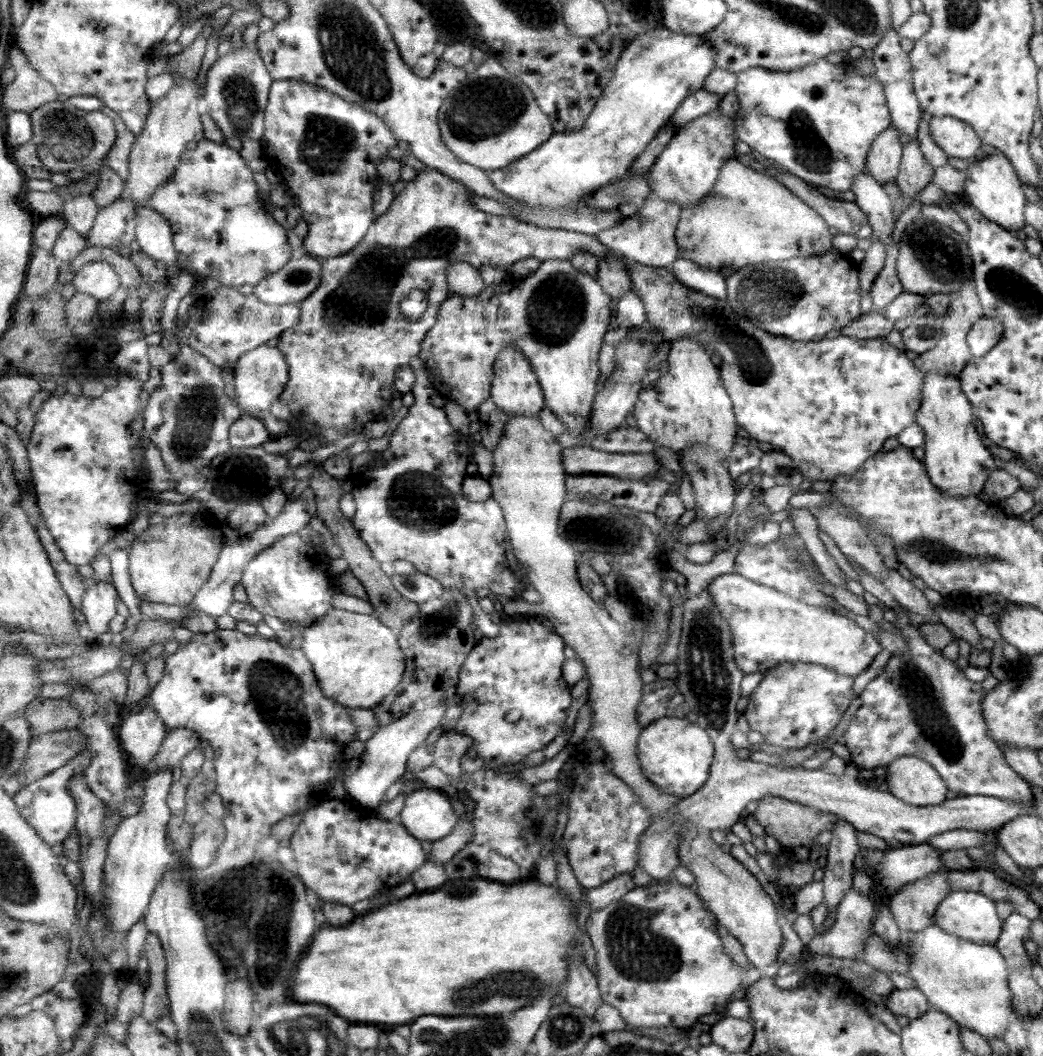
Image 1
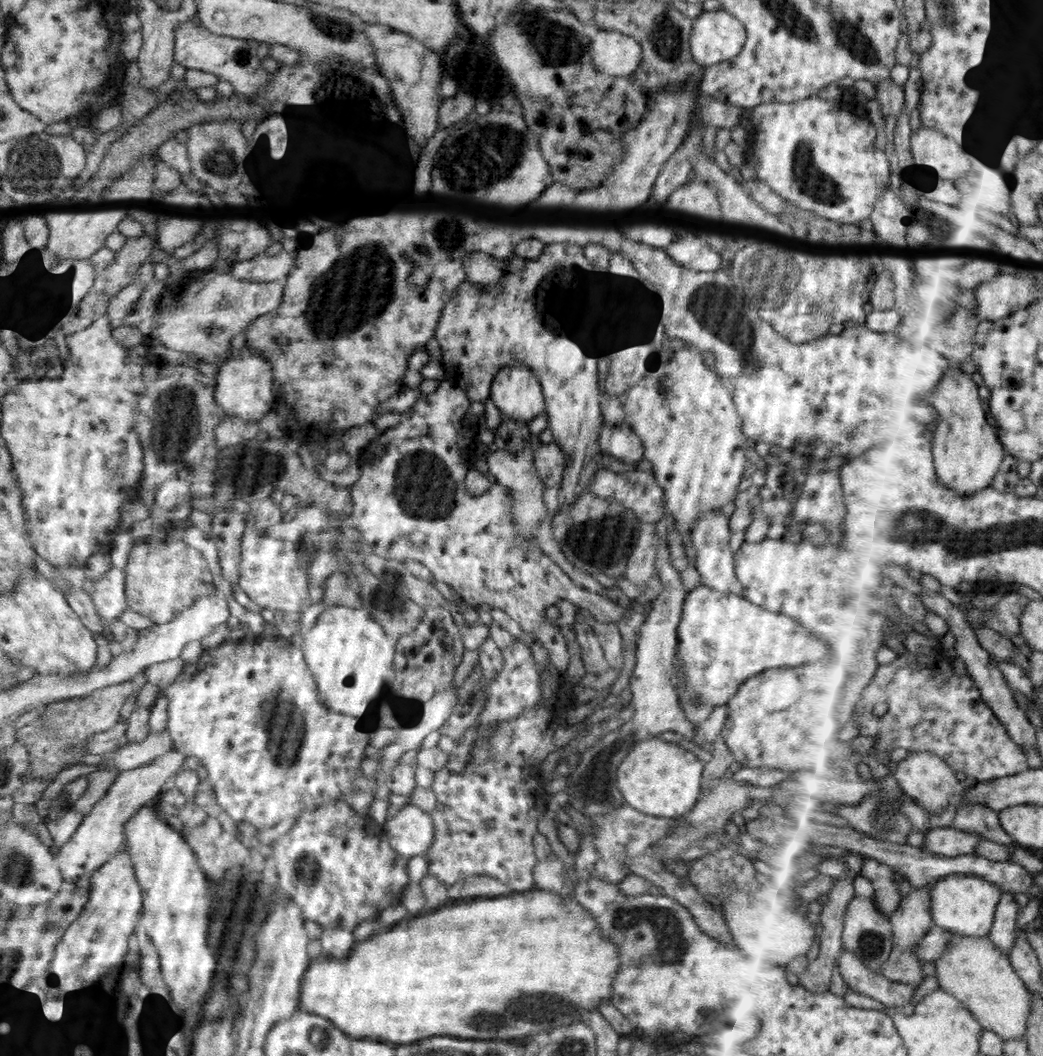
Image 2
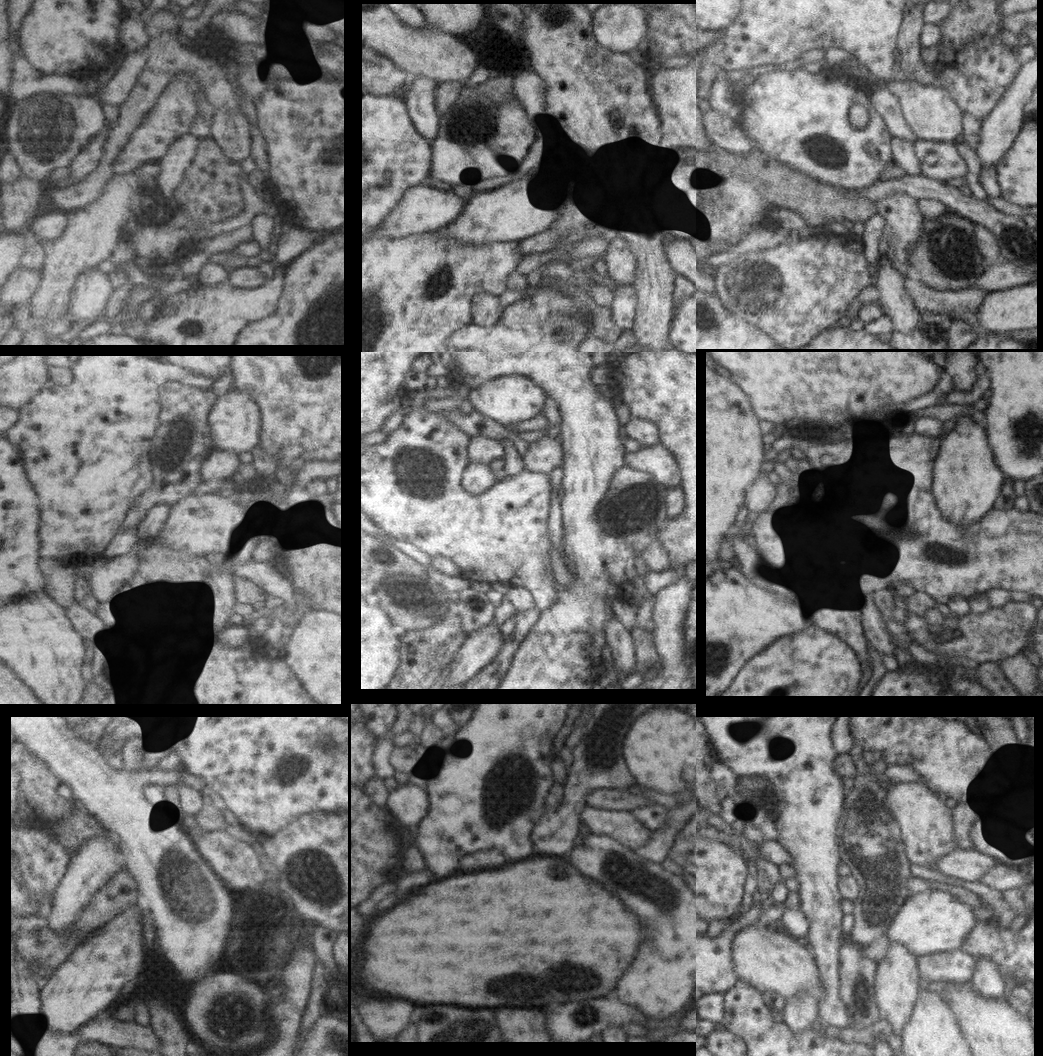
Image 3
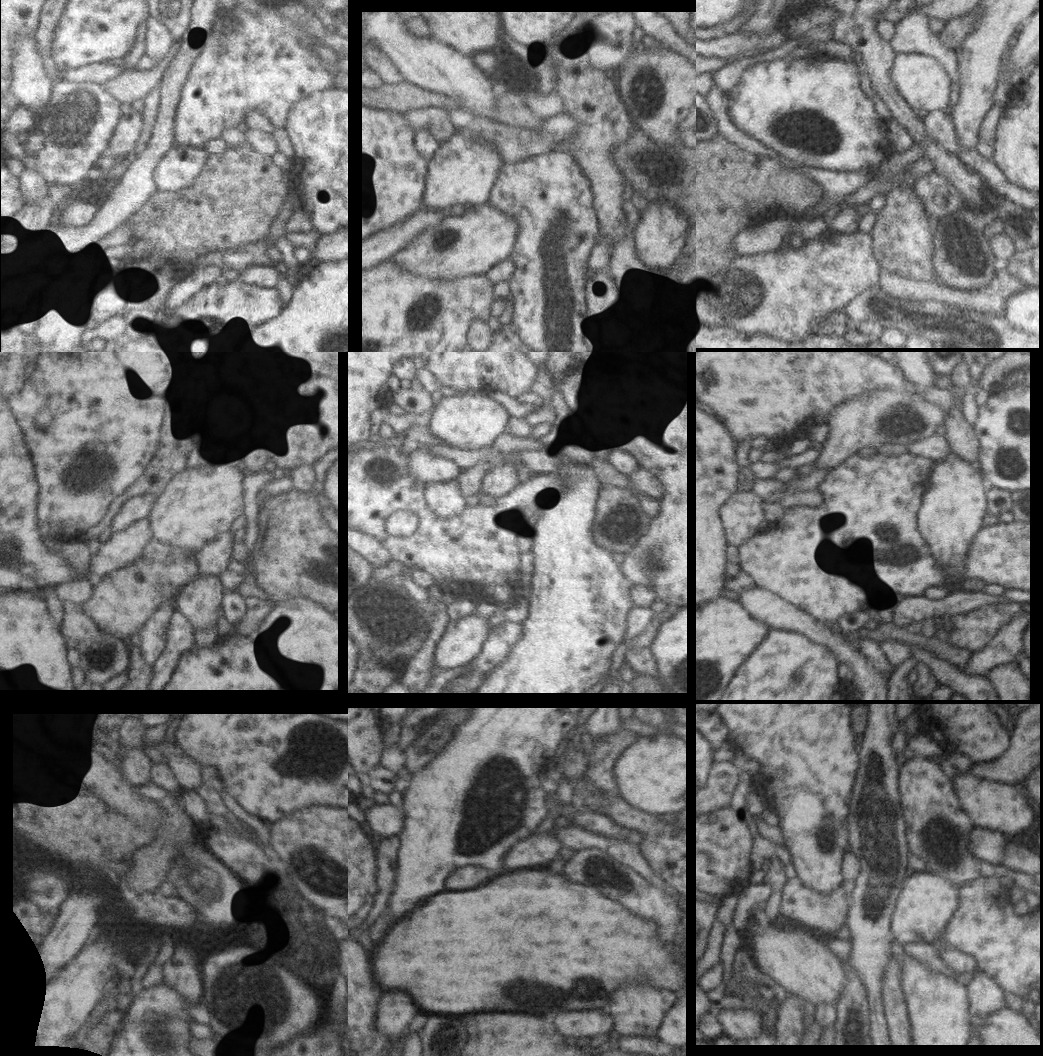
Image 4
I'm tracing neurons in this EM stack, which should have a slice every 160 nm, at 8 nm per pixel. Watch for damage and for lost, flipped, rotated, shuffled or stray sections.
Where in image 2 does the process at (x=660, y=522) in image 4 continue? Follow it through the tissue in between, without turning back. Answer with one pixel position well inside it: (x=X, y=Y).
(x=690, y=430)

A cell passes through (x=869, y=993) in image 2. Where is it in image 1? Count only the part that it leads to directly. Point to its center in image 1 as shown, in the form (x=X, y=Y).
(x=910, y=1003)

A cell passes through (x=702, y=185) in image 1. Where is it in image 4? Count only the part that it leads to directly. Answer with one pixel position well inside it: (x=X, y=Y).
(x=660, y=233)

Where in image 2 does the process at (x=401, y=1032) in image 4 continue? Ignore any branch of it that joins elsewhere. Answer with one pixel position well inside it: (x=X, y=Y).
(x=371, y=1055)

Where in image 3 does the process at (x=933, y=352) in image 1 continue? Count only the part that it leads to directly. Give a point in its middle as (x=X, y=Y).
(x=960, y=365)

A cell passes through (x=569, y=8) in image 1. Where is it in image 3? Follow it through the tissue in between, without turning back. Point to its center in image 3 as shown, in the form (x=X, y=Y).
(x=623, y=27)

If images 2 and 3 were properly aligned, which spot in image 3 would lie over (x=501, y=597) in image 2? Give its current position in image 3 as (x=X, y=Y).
(x=518, y=576)

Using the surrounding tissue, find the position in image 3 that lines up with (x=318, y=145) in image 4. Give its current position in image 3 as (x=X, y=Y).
(x=296, y=144)

